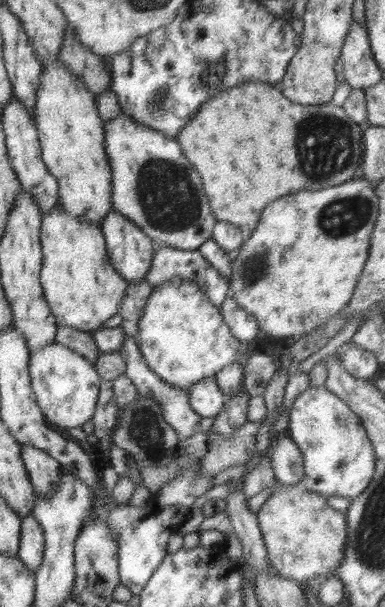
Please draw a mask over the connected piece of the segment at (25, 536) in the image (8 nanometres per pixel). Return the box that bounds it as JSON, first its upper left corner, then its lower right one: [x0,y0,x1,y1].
[17,515,45,573]

